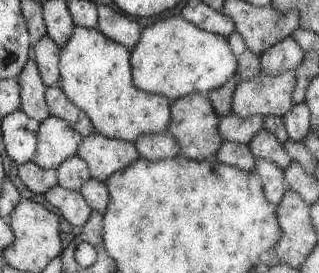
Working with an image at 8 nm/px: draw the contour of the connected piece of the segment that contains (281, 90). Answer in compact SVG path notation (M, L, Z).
M286 71L272 76L262 74L236 85L231 112L240 118L252 115L282 118L294 105L296 73Z

